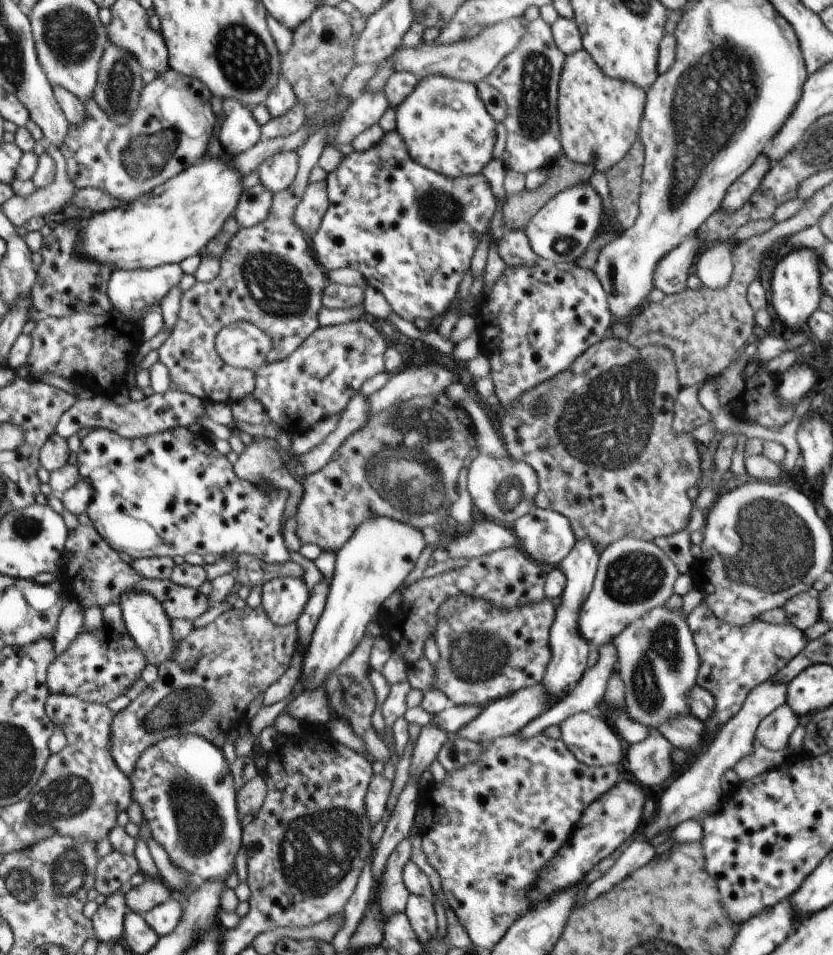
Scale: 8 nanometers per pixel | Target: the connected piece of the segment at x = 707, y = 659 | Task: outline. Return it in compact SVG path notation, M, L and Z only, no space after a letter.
M703 600L687 617L699 654L698 686L705 688L715 698L715 713L705 724L705 734L723 727L741 708L748 693L765 680L774 678L789 660L806 645L804 631L790 624L777 625L756 620L746 626L732 626L722 622Z

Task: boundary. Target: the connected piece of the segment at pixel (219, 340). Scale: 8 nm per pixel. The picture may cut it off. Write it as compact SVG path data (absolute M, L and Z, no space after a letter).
M369 317L354 319L344 324L318 327L290 356L274 363L258 352L258 327L251 322L239 320L222 327L215 336L215 347L220 358L230 366L252 369L255 372L253 397L264 405L272 422L288 434L306 432L314 424L340 415L349 400L360 393L360 387L368 378L385 372L384 353L390 346L389 339L378 332Z

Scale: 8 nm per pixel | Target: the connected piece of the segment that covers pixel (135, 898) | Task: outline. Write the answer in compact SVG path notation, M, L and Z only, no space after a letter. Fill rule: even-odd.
M146 878L142 884L132 887L125 894L125 901L130 912L143 915L172 897L173 891L160 878Z

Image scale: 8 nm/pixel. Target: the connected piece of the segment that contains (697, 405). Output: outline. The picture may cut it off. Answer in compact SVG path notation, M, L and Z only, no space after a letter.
M706 382L684 387L674 405L673 427L677 435L688 435L699 426L712 422L710 412L698 401L698 391Z

